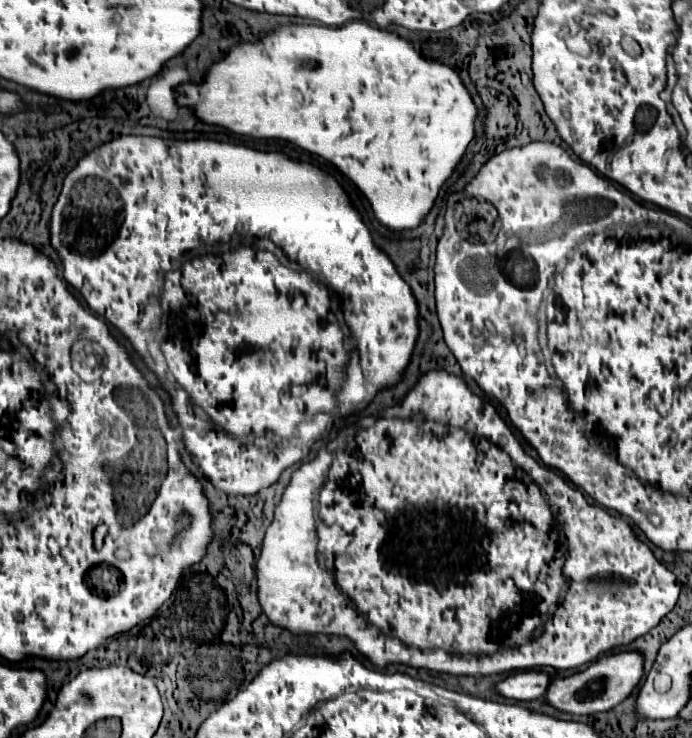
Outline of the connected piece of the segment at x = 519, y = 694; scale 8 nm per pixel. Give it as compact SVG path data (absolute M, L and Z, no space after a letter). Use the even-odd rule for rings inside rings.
M522 670L522 672L514 672L506 680L502 680L496 686L496 690L506 698L530 702L530 700L546 696L550 682L552 682L552 676L548 672Z

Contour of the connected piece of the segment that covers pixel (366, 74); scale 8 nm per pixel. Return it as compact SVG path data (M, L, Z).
M348 22L340 28L328 28L328 26L312 26L312 24L290 24L290 26L280 26L278 30L270 32L268 36L264 36L260 42L256 44L238 44L230 50L230 54L220 60L218 64L214 64L208 70L208 76L204 80L204 84L194 86L194 84L184 84L178 88L178 104L180 106L194 106L196 114L208 122L208 124L220 124L232 132L238 134L246 134L252 138L282 138L282 140L290 140L294 144L298 144L302 150L308 150L316 156L322 156L326 160L330 160L334 166L338 166L368 198L374 216L388 226L390 230L404 230L404 228L414 228L422 222L422 218L428 214L428 210L432 208L440 186L444 184L444 180L450 176L450 172L454 170L454 166L460 162L466 146L472 140L472 120L476 118L476 108L472 104L472 98L468 94L468 90L464 88L464 84L460 82L458 74L440 64L440 62L432 62L422 58L404 38L400 38L398 34L390 34L386 30L374 28L370 24L364 22Z

